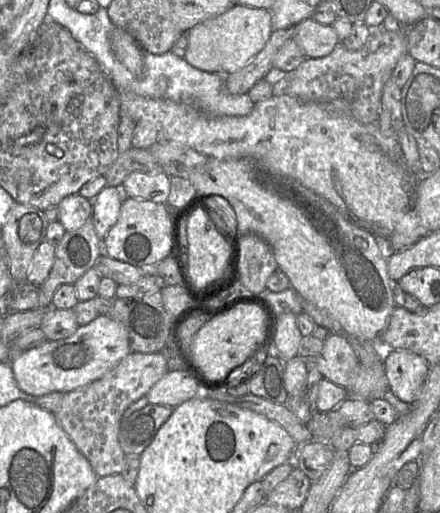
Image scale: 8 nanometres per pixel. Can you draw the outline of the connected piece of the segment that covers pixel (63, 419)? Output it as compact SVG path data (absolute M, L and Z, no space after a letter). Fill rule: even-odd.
M130 352L102 378L64 394L54 416L98 477L122 472L125 454L118 441L122 416L129 405L146 396L167 372L167 359L163 353Z

